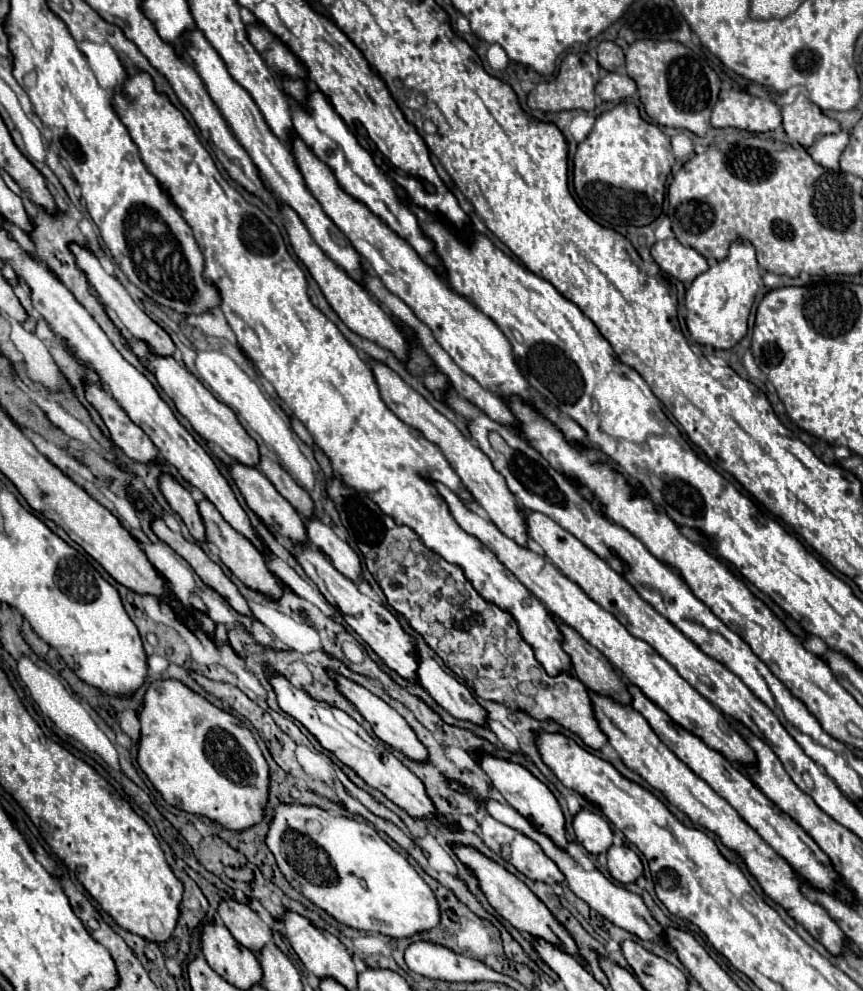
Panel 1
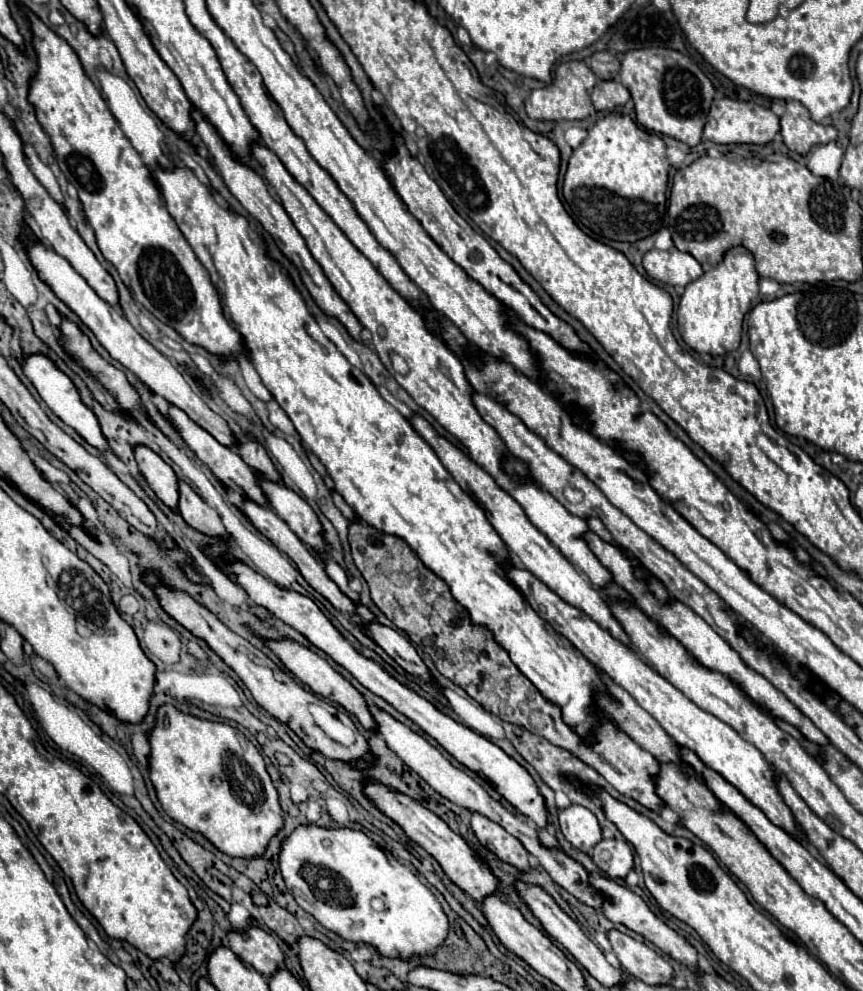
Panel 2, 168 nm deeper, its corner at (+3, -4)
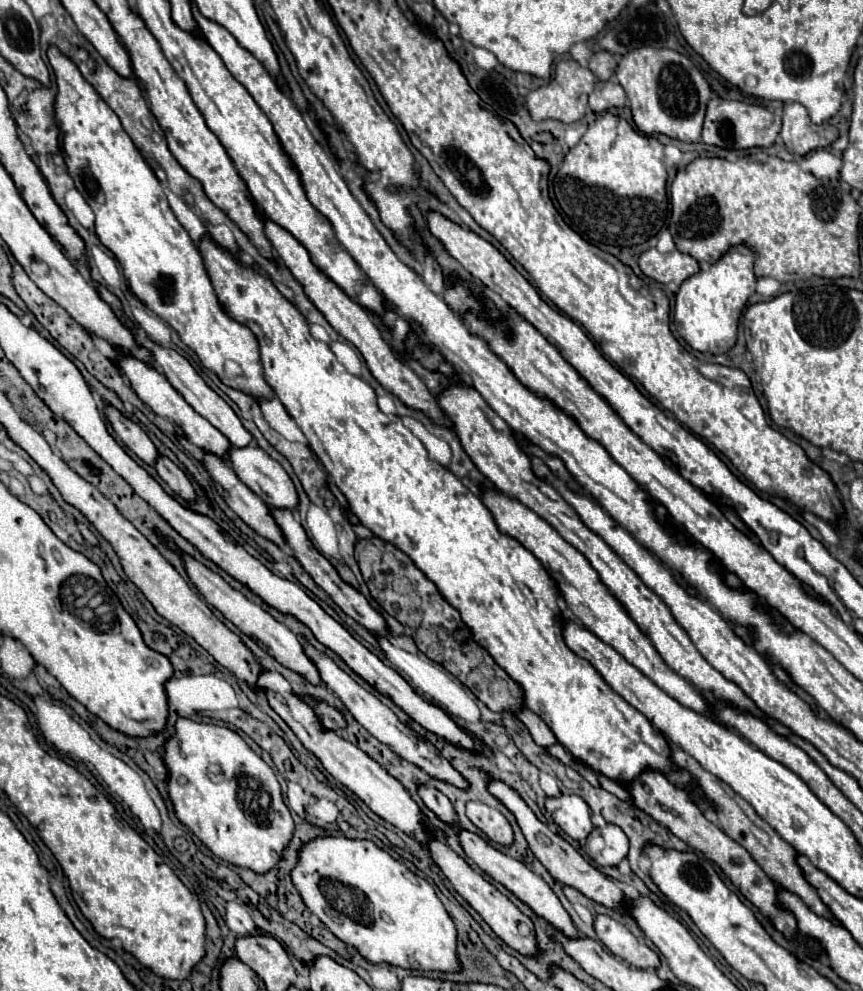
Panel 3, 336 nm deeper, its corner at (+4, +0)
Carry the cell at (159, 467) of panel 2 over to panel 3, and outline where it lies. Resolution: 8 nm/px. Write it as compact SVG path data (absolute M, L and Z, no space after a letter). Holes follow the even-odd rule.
M100 404L100 412L104 414L104 418L112 424L114 432L118 434L118 438L144 462L154 464L158 458L158 450L152 444L152 440L148 438L148 434L136 424L132 422L128 416L124 416L120 410L116 410L110 404Z

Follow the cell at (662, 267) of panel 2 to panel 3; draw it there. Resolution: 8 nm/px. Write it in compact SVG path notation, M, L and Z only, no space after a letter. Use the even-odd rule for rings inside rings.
M656 248L646 250L640 258L638 258L638 266L644 272L644 276L660 282L660 284L682 284L686 278L694 276L700 268L698 262L688 256L682 254L678 250L670 252L670 254L662 254Z

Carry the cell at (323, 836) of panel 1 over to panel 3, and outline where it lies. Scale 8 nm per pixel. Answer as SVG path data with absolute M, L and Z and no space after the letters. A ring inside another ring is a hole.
M344 836L316 838L302 846L300 862L292 870L292 882L308 910L314 912L336 938L354 946L370 964L392 964L406 970L426 972L462 970L456 954L456 926L434 888L390 854L380 850L374 842L350 840Z

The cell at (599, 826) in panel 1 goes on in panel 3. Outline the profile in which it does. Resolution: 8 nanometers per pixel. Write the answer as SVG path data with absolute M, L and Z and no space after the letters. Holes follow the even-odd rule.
M562 794L556 798L546 798L546 810L552 820L574 840L584 842L592 832L594 824L590 822L590 808L586 802L574 794Z

